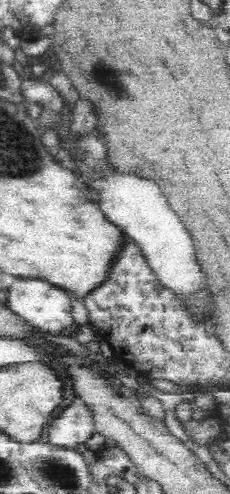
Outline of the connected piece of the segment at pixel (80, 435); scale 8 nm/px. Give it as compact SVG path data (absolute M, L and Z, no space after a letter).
M76 399L70 404L57 419L48 424L48 442L56 447L75 449L79 443L92 441L95 433L95 422L92 410L84 400Z

